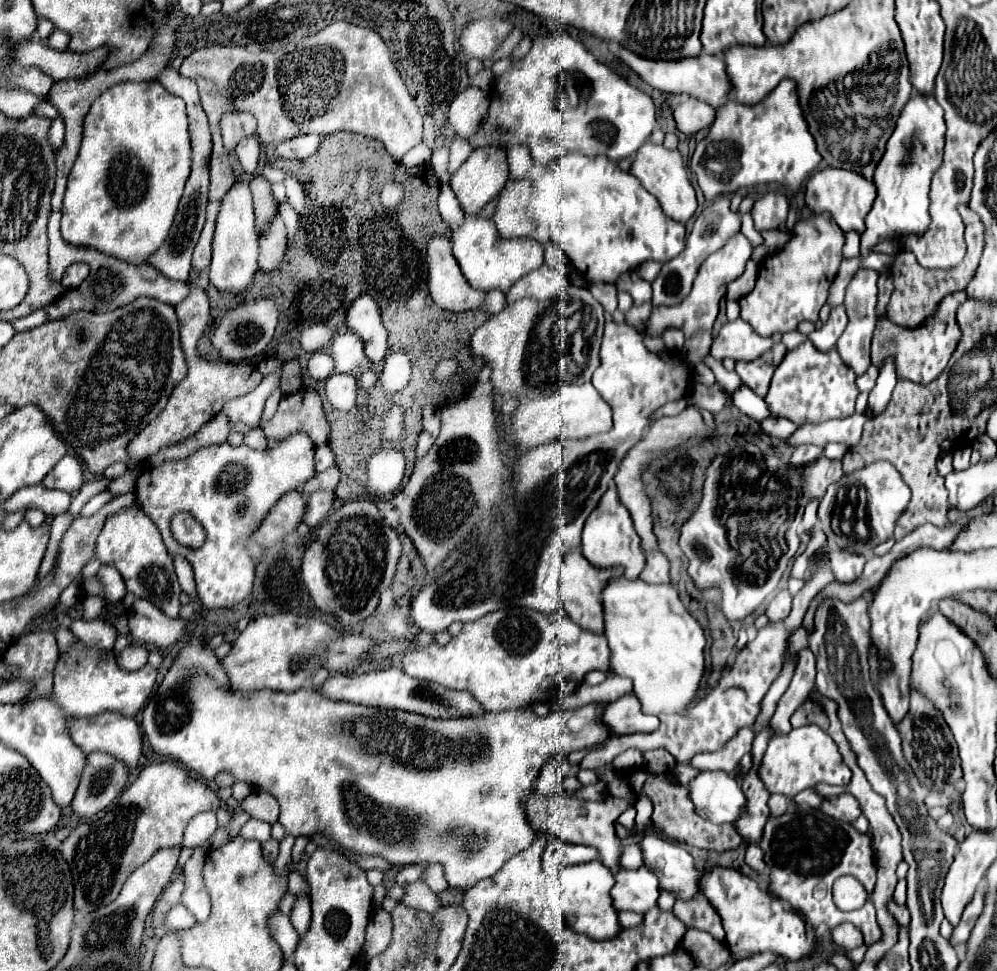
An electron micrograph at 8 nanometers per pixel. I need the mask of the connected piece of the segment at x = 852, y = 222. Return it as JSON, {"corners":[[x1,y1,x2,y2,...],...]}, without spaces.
{"corners":[[825,167,817,171,809,181,807,181,807,191,805,191,805,201,815,213,829,211,837,225,845,231,857,231,863,233,865,229,865,215,871,211,871,205,877,197,875,183,859,173,851,173,849,169,835,169,835,167]]}

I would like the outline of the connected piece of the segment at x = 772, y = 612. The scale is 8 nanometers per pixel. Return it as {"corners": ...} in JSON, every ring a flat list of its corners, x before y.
{"corners":[[783,589,779,591,767,605,767,611,765,615,769,615,771,621,783,621,789,611,791,611,791,601,793,601,793,595,789,593,789,589]]}

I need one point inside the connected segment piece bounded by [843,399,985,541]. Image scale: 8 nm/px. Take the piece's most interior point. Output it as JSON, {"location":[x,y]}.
{"location":[917,431]}

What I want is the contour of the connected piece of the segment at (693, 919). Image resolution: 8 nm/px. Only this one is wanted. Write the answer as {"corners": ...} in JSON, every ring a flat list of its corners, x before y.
{"corners":[[705,895,695,897,695,901,677,901,673,913,687,925,687,927,695,927,701,931,711,933,715,939,723,941,723,929,721,929,721,919,719,913,713,905,709,905,709,901,705,899]]}

